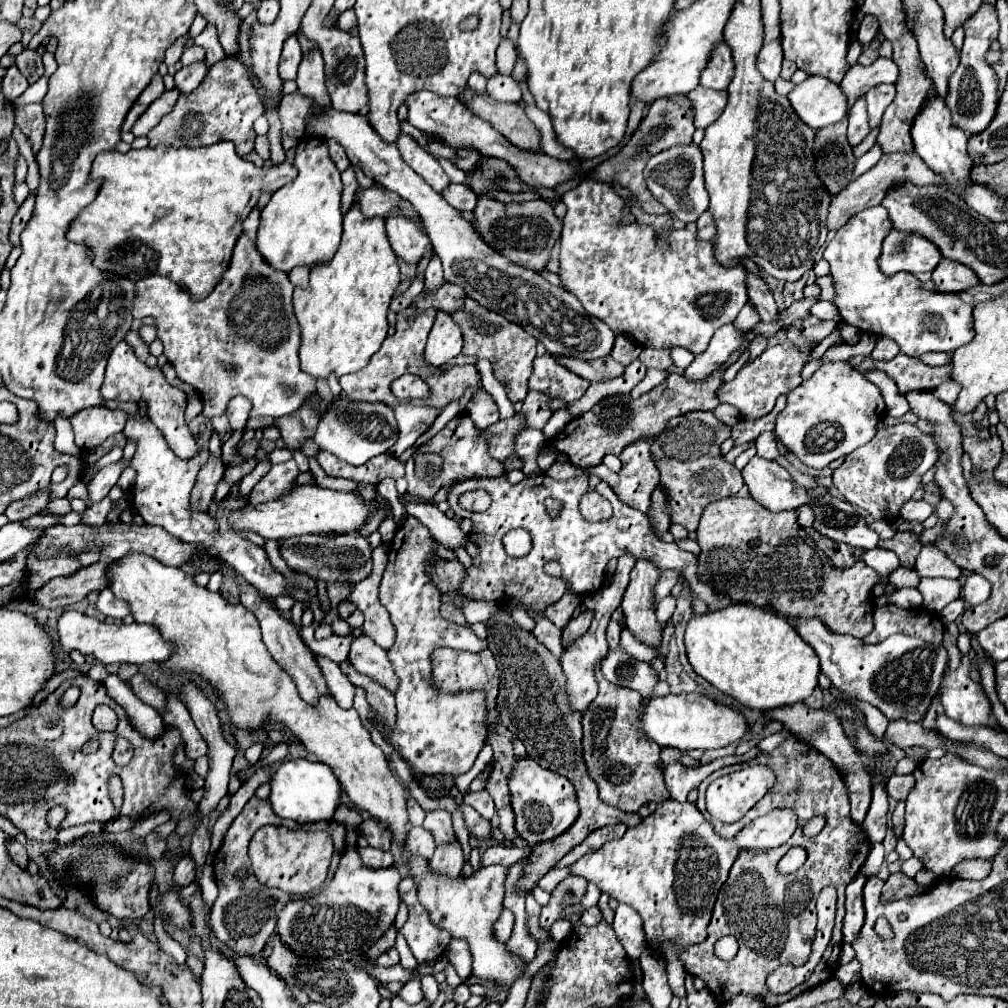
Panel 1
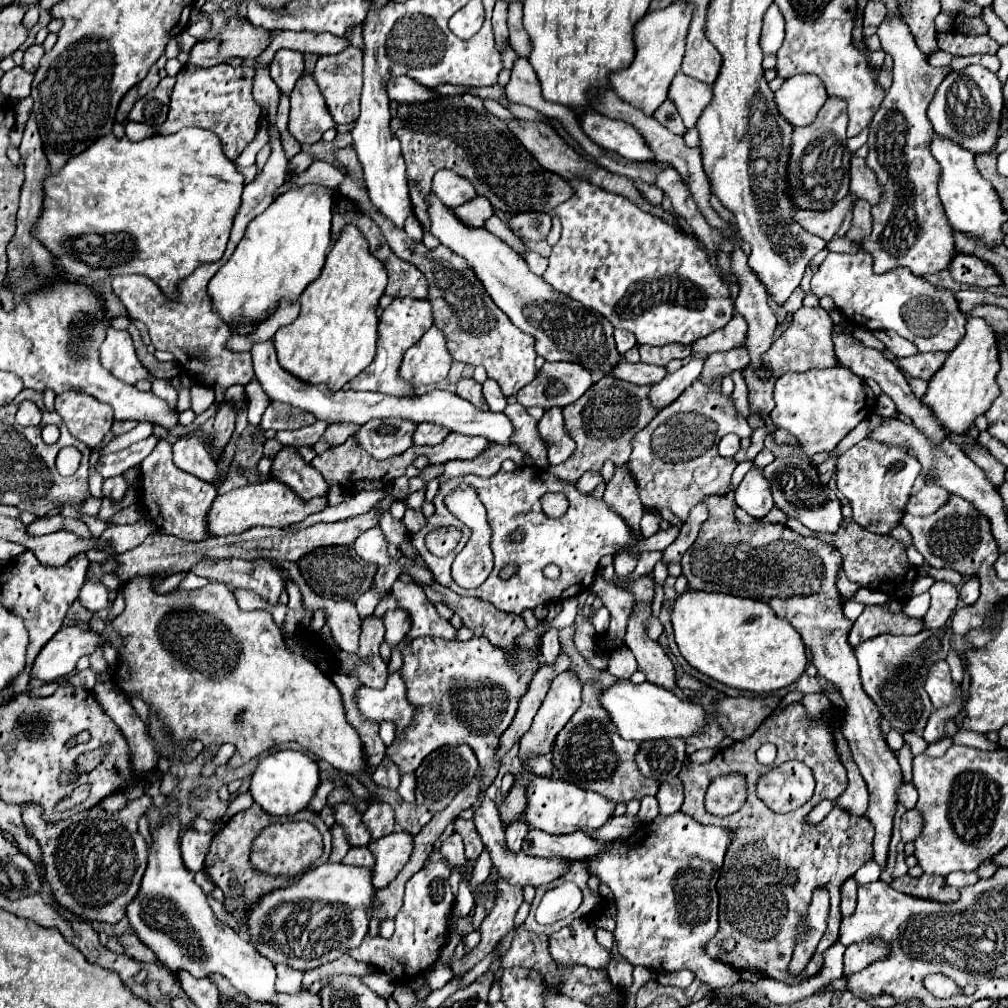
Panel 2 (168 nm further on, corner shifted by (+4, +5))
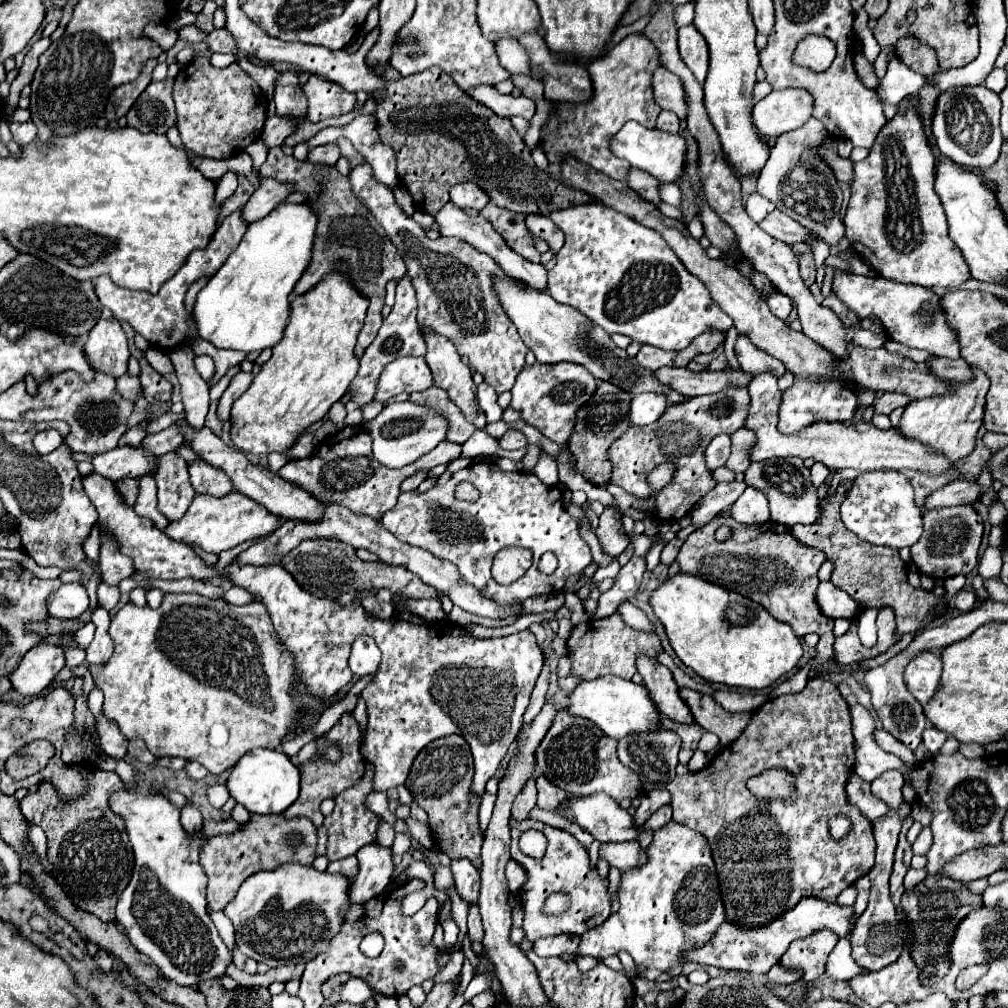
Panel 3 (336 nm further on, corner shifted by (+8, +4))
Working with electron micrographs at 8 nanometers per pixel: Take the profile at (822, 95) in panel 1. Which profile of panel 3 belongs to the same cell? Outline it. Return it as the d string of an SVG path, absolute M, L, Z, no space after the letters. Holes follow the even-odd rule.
M798 88L774 90L762 98L754 110L752 120L762 134L780 136L800 128L812 116L812 96Z

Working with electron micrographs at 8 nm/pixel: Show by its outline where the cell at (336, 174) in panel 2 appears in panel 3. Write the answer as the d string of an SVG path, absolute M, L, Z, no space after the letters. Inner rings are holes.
M260 176L260 186L246 202L242 220L246 224L252 224L252 222L268 216L276 208L276 204L286 196L288 196L288 188L284 188L284 184L276 184L276 180L266 180L264 176Z

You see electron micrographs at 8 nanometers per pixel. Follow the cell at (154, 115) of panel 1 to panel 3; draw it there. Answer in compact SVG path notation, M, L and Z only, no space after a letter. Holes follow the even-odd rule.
M172 78L162 82L150 82L142 96L128 112L128 126L140 132L166 134L168 128L176 126L176 110L172 100Z

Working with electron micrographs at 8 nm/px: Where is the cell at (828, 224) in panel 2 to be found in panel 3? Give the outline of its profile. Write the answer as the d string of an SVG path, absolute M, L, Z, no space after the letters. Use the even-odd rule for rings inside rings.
M780 210L770 212L758 226L764 232L768 232L772 238L776 238L780 242L786 242L786 244L804 242L806 238L812 236L806 228L800 228L800 224L796 224L796 220L792 220L788 214L784 214Z

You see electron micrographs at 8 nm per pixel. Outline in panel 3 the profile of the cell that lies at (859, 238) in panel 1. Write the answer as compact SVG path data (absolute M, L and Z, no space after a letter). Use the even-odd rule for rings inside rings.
M836 270L832 290L844 302L846 308L854 310L860 318L878 316L888 332L890 340L900 342L908 348L928 350L934 356L958 358L960 348L956 340L956 332L952 332L944 320L944 312L940 312L940 298L926 288L914 284L896 284L884 278L870 278L870 276L856 276L848 272Z

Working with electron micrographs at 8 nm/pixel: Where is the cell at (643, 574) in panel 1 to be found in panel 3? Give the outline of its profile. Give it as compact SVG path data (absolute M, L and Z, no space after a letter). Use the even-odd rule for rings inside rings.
M640 656L638 672L644 676L648 694L662 716L666 716L676 724L694 724L692 712L688 704L680 700L678 686L672 678L672 672L664 664L658 664L654 660L648 660L646 656Z

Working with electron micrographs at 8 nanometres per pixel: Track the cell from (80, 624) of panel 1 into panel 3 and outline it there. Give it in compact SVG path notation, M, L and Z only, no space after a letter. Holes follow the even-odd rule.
M38 644L26 652L20 666L8 676L22 696L38 696L64 668L64 650L56 644Z

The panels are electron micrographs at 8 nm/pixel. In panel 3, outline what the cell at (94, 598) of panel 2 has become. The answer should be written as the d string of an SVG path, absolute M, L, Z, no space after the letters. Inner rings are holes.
M78 582L62 584L52 596L48 596L48 614L60 620L76 618L88 610L86 588Z

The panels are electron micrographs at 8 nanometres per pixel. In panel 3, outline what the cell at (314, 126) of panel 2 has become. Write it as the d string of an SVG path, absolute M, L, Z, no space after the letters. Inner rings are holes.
M268 118L260 140L270 150L274 146L282 146L284 140L296 132L296 128L298 128L298 122L292 118Z

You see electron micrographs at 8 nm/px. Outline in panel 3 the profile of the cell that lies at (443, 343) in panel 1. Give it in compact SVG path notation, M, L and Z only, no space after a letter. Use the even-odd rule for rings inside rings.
M404 356L392 360L378 378L374 400L388 402L390 398L406 392L424 392L432 386L432 374L424 358Z

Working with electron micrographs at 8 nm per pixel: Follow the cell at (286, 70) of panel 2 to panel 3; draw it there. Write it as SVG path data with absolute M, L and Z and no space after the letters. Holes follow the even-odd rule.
M280 72L274 92L274 104L276 104L276 116L288 116L296 120L306 118L306 96L294 72Z

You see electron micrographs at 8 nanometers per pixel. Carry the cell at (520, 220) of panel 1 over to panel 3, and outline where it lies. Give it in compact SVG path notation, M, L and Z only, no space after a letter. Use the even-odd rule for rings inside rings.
M532 214L532 216L526 218L526 226L528 226L528 230L530 230L532 234L544 238L544 240L550 244L550 248L552 248L554 254L562 248L562 244L564 244L564 234L562 234L562 230L560 230L550 218Z

